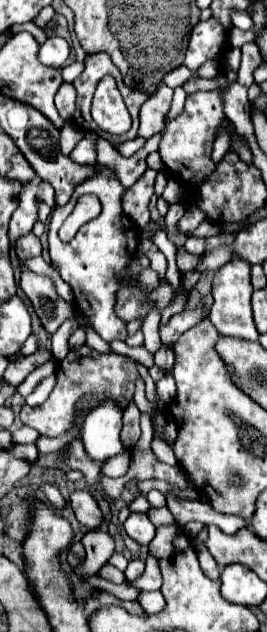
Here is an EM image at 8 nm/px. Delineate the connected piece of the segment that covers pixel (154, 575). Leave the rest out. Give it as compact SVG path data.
M150 554L146 558L144 573L134 581L127 581L128 584L145 591L160 590L163 580L158 566L158 561Z

